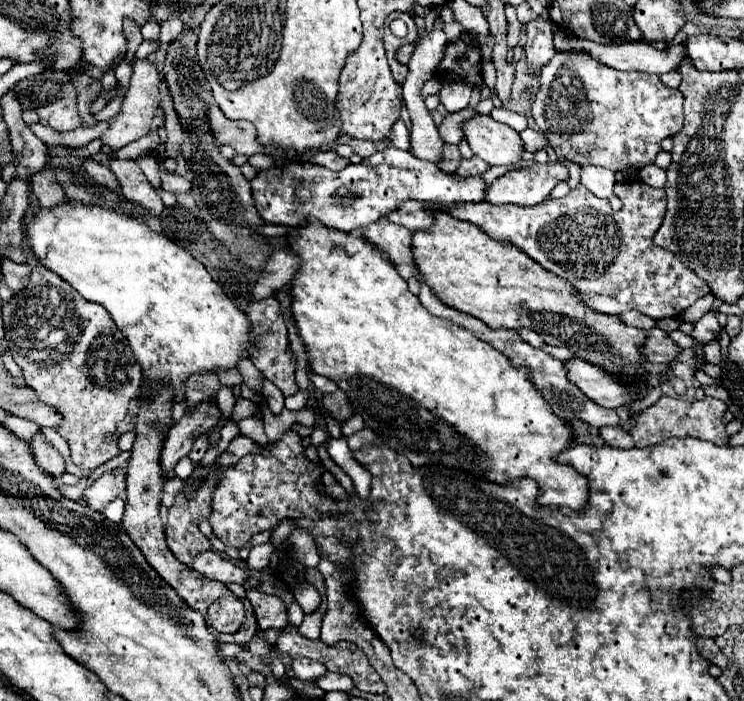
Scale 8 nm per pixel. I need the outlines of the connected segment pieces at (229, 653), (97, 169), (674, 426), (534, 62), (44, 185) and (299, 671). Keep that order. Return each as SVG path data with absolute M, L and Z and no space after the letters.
M227 643L220 645L220 659L222 661L226 661L229 658L232 658L236 653L240 651L247 650L244 646L234 644L234 643Z
M88 159L88 161L84 163L84 167L86 167L86 171L88 171L100 185L104 185L108 191L114 191L114 193L120 191L118 179L116 179L114 173L112 173L108 167L104 167L102 163L96 163L96 161Z
M660 397L658 403L654 403L644 413L640 413L640 417L632 429L632 439L634 439L636 447L652 447L670 437L676 437L676 439L696 437L702 441L712 441L716 445L728 445L726 423L724 423L726 411L728 411L728 405L714 397L704 397L702 401L692 401L692 403L684 401L684 399Z
M530 21L526 25L526 47L524 47L524 57L526 57L526 67L532 69L532 75L540 67L544 67L556 51L552 51L552 27L550 21Z
M48 167L38 173L38 181L34 181L34 195L42 207L54 207L60 201L66 201L64 191L60 191L56 179L52 179L52 171L48 171Z
M290 659L290 669L294 671L294 677L302 679L302 681L316 681L320 675L324 675L324 667L320 667L320 663L312 661L312 659Z

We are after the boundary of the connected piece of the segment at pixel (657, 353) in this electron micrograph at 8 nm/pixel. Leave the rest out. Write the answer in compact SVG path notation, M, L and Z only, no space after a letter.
M654 327L648 331L646 341L642 345L642 357L650 363L672 363L678 359L680 355L680 347L676 347L668 337L666 331Z

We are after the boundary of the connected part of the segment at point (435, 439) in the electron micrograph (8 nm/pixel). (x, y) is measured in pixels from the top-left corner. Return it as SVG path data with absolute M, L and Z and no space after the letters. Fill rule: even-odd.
M310 219L308 225L298 227L296 233L288 233L286 237L288 237L288 249L300 257L300 269L296 271L296 275L290 281L290 293L292 293L290 295L292 297L290 315L296 323L296 329L298 329L298 335L304 343L304 347L308 351L308 363L316 375L322 375L322 377L336 381L336 385L348 395L354 411L358 411L364 417L366 427L370 427L384 443L388 443L400 455L406 455L408 461L412 463L412 467L420 467L428 461L442 461L446 465L454 465L454 467L464 469L476 477L496 481L496 483L504 483L504 481L508 483L512 479L530 477L542 489L542 495L538 497L540 505L570 507L574 511L580 511L580 507L588 499L588 481L584 481L584 475L574 471L574 467L558 465L554 461L556 453L564 451L564 447L570 447L570 435L572 435L570 427L566 425L566 421L552 415L552 409L548 407L548 403L544 403L544 399L540 399L536 395L532 383L528 381L528 369L512 367L512 363L508 363L508 357L504 357L500 351L496 351L490 343L476 339L468 329L464 329L464 327L460 327L448 319L440 319L440 317L430 315L420 305L418 297L408 291L406 281L398 275L392 261L386 259L384 253L366 237L362 237L362 235L356 237L352 233L344 233L344 231L336 231L332 227L324 227L322 223L316 223L316 219Z

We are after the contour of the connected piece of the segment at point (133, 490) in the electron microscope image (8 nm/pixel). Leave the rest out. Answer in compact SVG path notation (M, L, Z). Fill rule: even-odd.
M162 383L160 391L148 396L151 400L148 407L140 407L138 421L136 421L136 441L132 449L132 457L128 461L128 475L126 475L126 513L124 513L124 531L126 535L136 543L136 547L144 553L148 563L156 569L156 573L178 593L178 597L194 611L208 617L208 609L214 601L232 595L222 583L204 579L202 575L196 575L188 565L180 563L172 551L166 545L164 525L158 515L160 509L160 495L162 495L162 483L164 473L160 467L160 451L164 445L164 439L172 427L172 399L174 391L170 383ZM158 425L158 427L154 427Z

